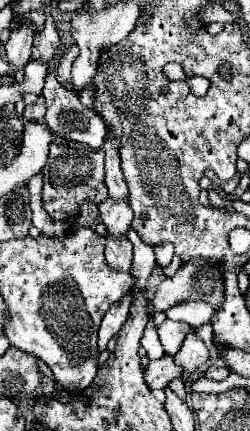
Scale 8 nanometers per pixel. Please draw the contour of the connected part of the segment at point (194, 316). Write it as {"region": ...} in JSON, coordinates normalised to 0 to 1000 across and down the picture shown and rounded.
{"region":[[[740,701],[732,710],[692,710],[684,719],[668,719],[668,738],[684,742],[716,742],[716,747],[748,747],[756,756],[788,761],[812,756],[844,742],[852,733],[852,710],[828,701]]]}

